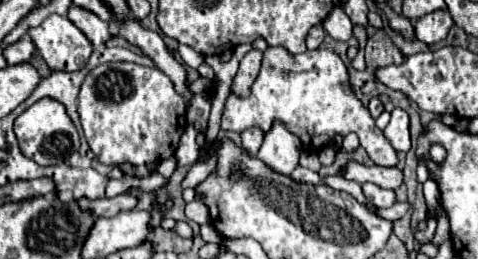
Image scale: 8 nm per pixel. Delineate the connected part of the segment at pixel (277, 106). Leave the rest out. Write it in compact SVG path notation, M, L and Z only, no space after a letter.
M268 47L264 51L262 69L250 91L250 97L246 98L230 93L222 113L222 129L242 133L248 127L260 127L262 131L268 131L272 121L280 119L294 135L300 137L304 149L314 153L330 145L336 133L348 135L354 131L360 137L360 145L368 151L368 157L376 165L396 167L396 149L374 125L370 111L354 97L348 81L348 69L336 53L328 49L314 49L292 57L282 47Z

